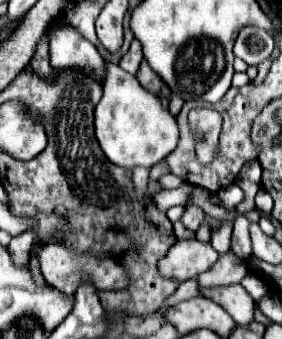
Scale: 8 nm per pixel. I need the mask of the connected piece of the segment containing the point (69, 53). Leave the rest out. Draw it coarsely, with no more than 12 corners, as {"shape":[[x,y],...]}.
{"shape":[[52,24],[52,68],[82,68],[104,80],[104,58],[78,30]]}

